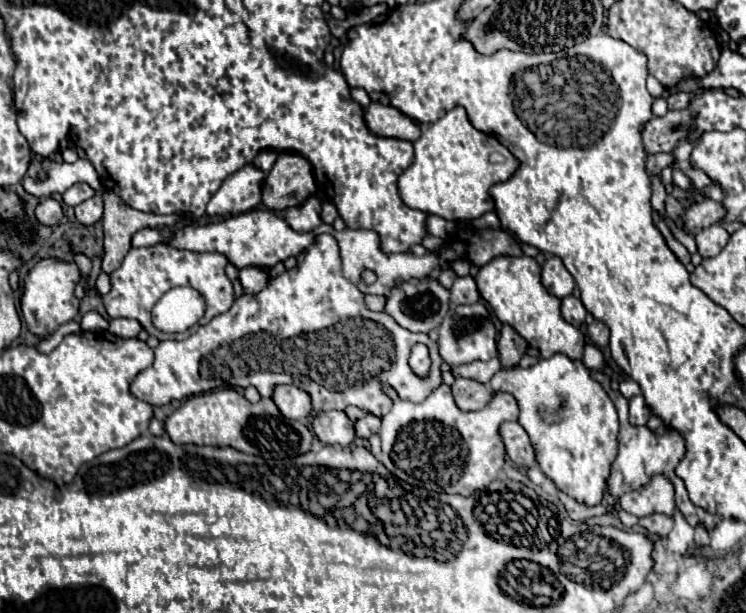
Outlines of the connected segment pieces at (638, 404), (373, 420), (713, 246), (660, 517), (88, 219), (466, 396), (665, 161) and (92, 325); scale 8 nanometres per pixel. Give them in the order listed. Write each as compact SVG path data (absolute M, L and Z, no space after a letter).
M641 394L633 396L629 400L629 420L631 420L631 424L633 426L645 426L649 418L651 418L651 408L643 400L643 396Z
M367 414L365 418L355 420L355 434L357 434L359 438L369 438L371 434L379 432L379 426L381 426L381 420L379 420L377 416Z
M713 224L695 236L697 250L703 258L717 256L723 250L723 244L727 244L727 240L729 240L729 234L721 224Z
M649 514L649 516L643 516L639 518L639 524L645 526L649 532L655 532L659 536L667 536L673 528L673 516L667 516L667 514Z
M95 194L93 198L75 206L75 216L85 226L91 226L91 224L99 222L103 218L103 196Z
M455 378L453 386L451 386L455 404L463 410L463 412L471 412L471 410L481 410L487 406L487 402L491 400L491 390L485 384L479 384L475 380L469 378Z
M653 154L647 158L647 174L649 176L661 176L663 168L673 168L675 156L673 154Z
M87 312L83 316L83 320L81 320L81 330L89 330L89 332L93 332L93 330L107 330L107 326L109 326L109 322L97 312Z

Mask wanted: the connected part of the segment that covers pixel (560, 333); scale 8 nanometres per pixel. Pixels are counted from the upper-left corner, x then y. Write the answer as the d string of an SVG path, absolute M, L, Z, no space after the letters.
M499 256L485 264L477 278L477 288L481 298L493 308L495 316L503 322L513 326L531 348L541 352L541 358L551 358L553 354L567 354L571 360L583 358L585 336L561 316L561 300L551 296L547 288L541 284L541 266L529 256Z

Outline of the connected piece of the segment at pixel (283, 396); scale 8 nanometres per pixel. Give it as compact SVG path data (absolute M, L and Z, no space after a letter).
M279 384L279 386L275 386L271 398L277 404L279 412L283 416L287 416L289 420L305 422L311 414L311 398L307 396L307 392L295 388L295 386Z

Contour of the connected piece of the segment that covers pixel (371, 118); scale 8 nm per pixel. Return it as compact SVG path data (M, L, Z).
M371 102L365 108L365 124L371 134L381 138L399 138L407 142L415 142L421 134L419 124L411 124L411 120L403 120L395 108L383 108L383 104Z

